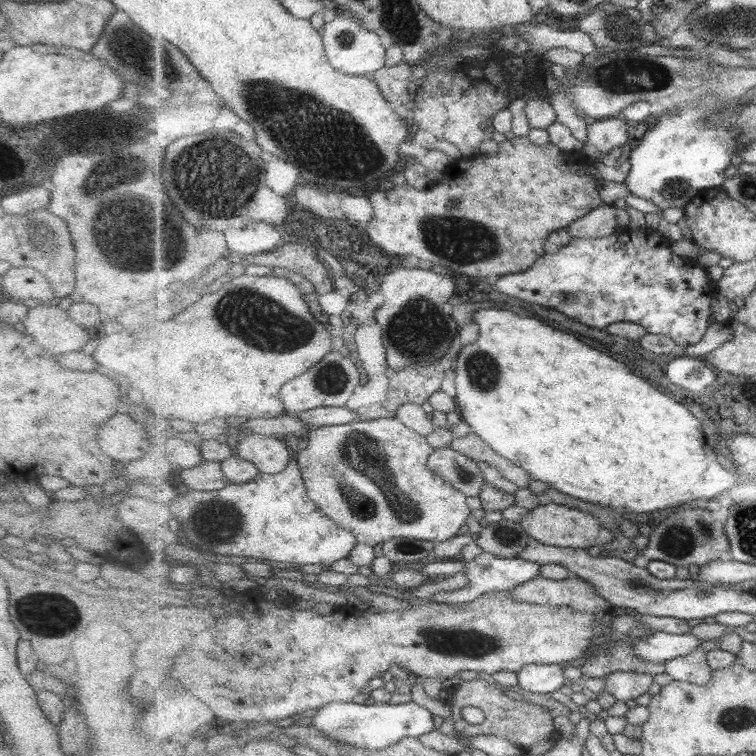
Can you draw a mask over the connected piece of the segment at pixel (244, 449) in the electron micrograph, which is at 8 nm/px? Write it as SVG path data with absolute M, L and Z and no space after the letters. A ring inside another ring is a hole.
M249 434L240 440L236 453L252 462L260 472L283 472L293 459L293 452L281 438Z

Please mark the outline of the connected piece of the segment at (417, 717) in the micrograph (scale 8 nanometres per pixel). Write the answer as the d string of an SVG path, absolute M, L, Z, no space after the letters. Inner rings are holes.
M335 701L323 705L312 716L309 725L312 725L323 734L336 742L352 744L357 748L367 750L383 750L397 744L406 736L419 738L435 730L433 714L425 708L409 701L401 704L379 704L375 706L357 706L355 702Z

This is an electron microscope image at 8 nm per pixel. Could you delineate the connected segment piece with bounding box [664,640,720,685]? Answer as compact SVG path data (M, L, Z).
M718 640L703 641L695 652L668 660L664 664L666 673L681 683L708 685L714 673L708 661L708 653L719 648Z

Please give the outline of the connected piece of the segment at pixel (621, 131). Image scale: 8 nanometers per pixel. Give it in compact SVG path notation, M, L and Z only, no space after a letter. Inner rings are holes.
M622 117L596 120L587 126L587 138L582 152L594 163L601 154L627 144L630 139L628 130L629 125Z

